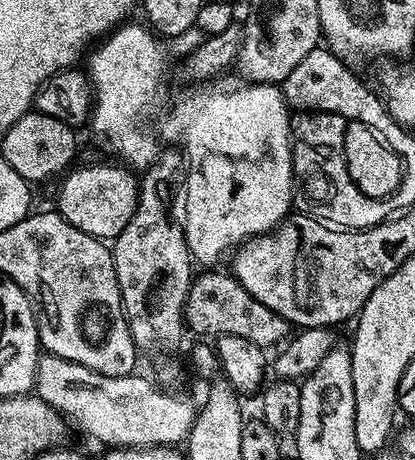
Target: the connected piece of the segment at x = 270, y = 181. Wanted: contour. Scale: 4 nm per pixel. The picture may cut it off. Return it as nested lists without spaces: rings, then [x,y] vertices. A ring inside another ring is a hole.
[[[124,22],[113,28],[91,49],[92,57],[86,65],[94,97],[90,128],[98,135],[104,136],[109,150],[114,155],[121,156],[116,158],[132,170],[149,168],[160,155],[163,144],[179,146],[182,149],[188,157],[188,193],[183,218],[188,253],[197,265],[219,265],[216,263],[224,255],[227,257],[244,241],[277,228],[293,207],[290,109],[284,101],[283,91],[277,85],[249,84],[235,75],[232,77],[228,76],[230,74],[224,74],[189,87],[192,89],[182,93],[169,106],[168,112],[164,112],[160,95],[164,92],[165,49],[161,41],[151,31],[146,30],[143,23],[132,23]],[[139,40],[148,47],[148,92],[142,93],[141,96],[136,93],[136,43]]]

